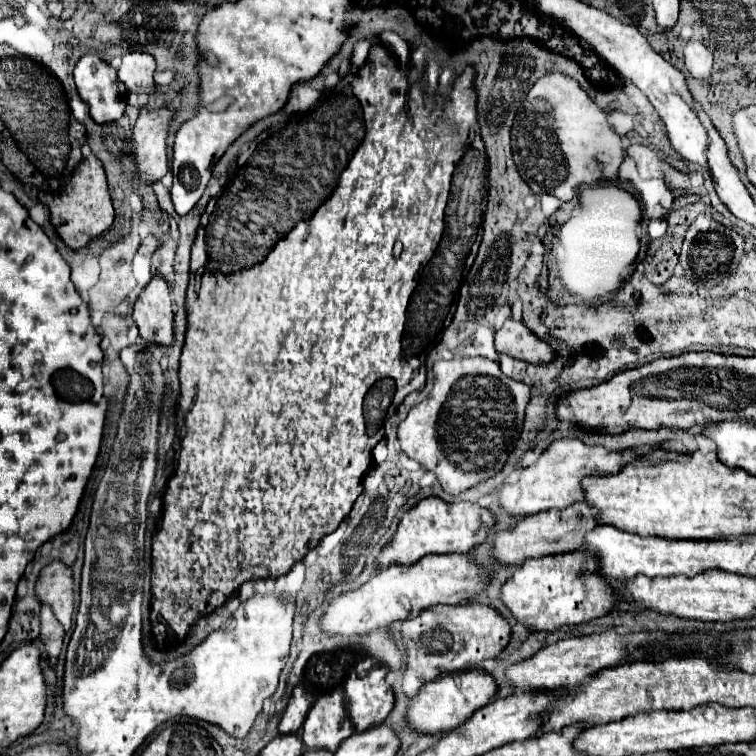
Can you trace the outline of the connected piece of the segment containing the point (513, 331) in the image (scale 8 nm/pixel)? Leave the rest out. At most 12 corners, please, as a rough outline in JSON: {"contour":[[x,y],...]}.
{"contour":[[508,317],[496,351],[528,363],[552,361],[550,345]]}

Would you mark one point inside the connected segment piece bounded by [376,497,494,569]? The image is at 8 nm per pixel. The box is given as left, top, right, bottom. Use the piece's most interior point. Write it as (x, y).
(433, 527)

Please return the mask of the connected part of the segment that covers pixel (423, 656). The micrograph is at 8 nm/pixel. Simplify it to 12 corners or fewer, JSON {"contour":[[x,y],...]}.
{"contour":[[478,603],[402,623],[412,697],[426,679],[482,667],[510,625]]}

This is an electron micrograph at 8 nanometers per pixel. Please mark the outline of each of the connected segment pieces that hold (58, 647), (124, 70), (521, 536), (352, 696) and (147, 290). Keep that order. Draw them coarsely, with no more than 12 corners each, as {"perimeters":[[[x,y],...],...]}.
{"perimeters":[[[42,605],[40,637],[50,665],[62,653],[66,631],[52,609]],[[122,55],[118,79],[132,93],[154,93],[156,61]],[[584,503],[540,511],[496,533],[494,559],[576,551],[596,527]],[[362,659],[342,685],[354,729],[380,725],[394,707],[388,669]],[[154,275],[132,319],[146,343],[174,341],[170,287]]]}

